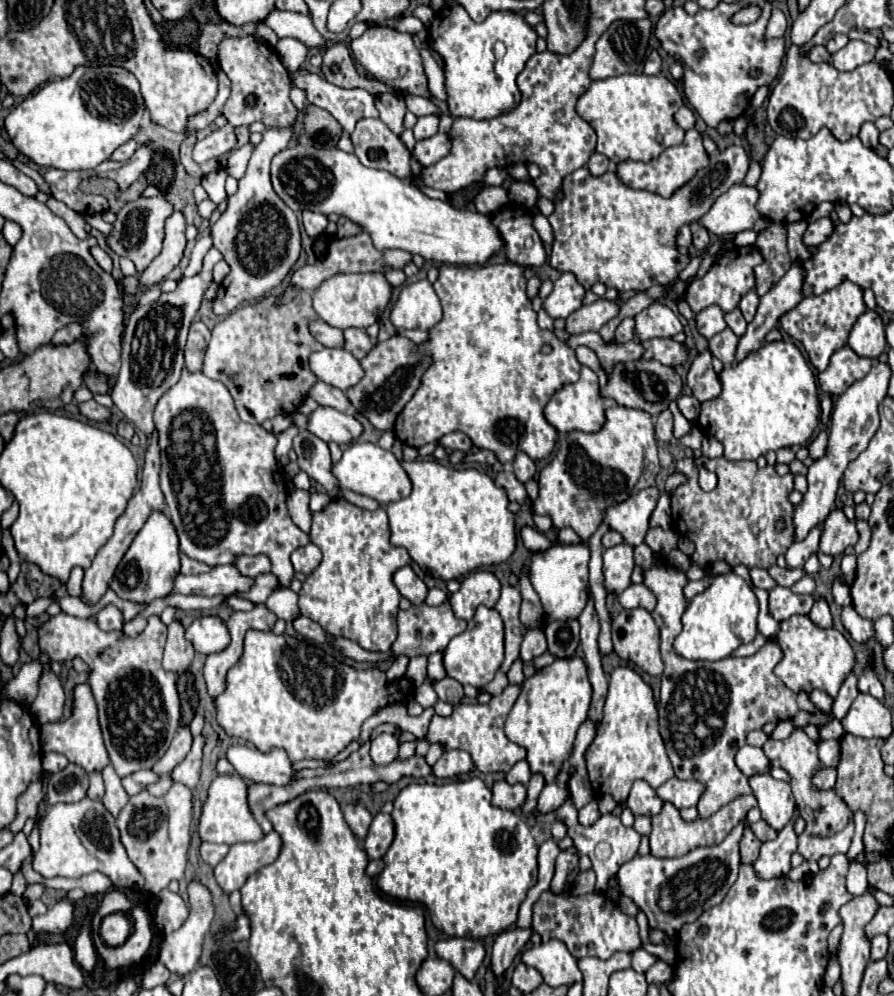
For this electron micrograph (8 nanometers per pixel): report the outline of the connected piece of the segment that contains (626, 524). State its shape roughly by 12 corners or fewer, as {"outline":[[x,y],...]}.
{"outline":[[656,486],[606,510],[604,522],[630,546],[644,542],[660,498]]}

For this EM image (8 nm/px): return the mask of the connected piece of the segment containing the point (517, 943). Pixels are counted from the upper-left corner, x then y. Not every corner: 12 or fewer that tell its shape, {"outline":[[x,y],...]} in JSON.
{"outline":[[514,926],[498,934],[492,968],[498,978],[530,942],[532,928]]}

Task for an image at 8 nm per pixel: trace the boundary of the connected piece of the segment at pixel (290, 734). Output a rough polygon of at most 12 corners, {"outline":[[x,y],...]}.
{"outline":[[248,630],[216,722],[332,760],[410,682]]}

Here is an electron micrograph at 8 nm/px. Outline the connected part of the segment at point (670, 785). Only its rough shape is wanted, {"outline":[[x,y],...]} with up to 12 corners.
{"outline":[[666,780],[656,794],[676,808],[696,806],[698,780]]}

